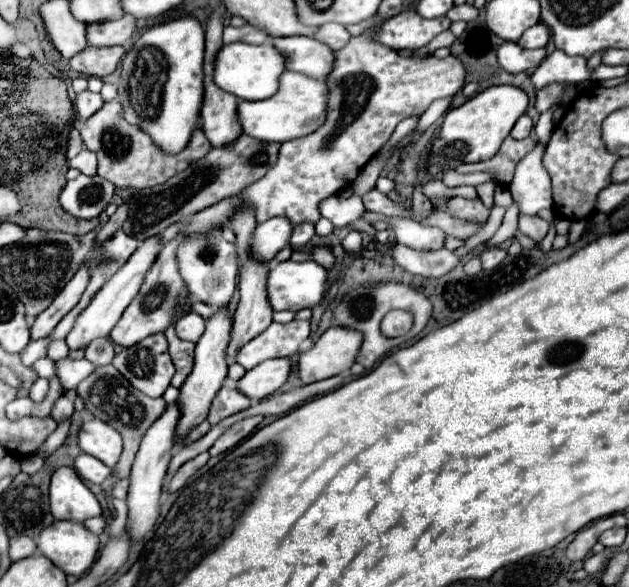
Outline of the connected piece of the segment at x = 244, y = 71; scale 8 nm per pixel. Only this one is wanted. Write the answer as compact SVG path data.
M231 43L217 53L213 79L223 91L243 101L263 101L277 93L279 77L283 71L285 71L285 57L281 57L281 53L277 53L277 49L271 43L263 43L263 45Z

